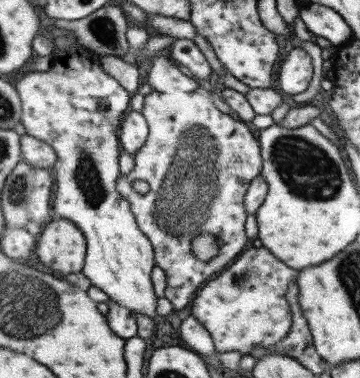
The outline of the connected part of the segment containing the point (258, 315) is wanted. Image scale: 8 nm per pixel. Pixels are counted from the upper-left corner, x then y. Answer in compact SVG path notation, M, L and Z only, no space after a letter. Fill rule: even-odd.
M263 247L243 250L220 276L199 289L190 315L203 324L219 353L236 351L244 355L255 347L266 349L289 335L291 314L284 295L287 285L295 284L297 273Z

